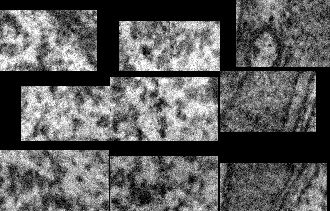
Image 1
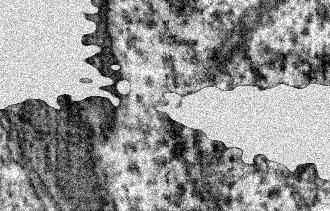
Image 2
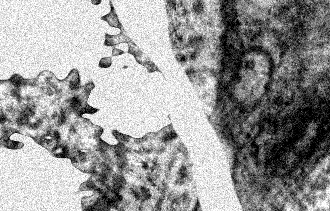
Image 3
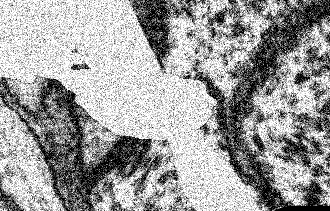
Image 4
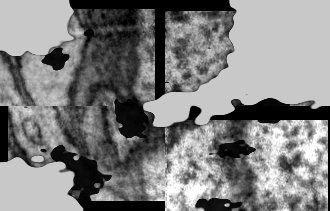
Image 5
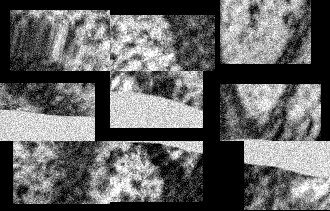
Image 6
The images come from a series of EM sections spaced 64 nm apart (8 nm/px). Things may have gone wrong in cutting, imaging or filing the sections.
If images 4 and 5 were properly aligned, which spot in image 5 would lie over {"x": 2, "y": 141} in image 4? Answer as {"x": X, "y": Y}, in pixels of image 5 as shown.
{"x": 32, "y": 118}

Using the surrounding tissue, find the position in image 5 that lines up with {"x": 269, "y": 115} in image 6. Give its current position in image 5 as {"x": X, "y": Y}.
{"x": 64, "y": 113}

